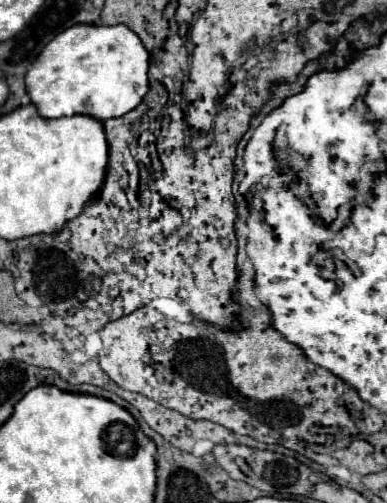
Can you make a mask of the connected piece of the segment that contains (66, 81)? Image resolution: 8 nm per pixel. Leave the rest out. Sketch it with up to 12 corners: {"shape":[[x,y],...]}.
{"shape":[[73,25],[27,71],[45,119],[99,121],[149,91],[127,25]]}

